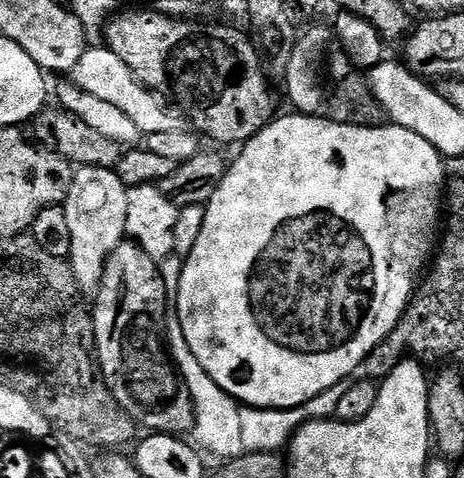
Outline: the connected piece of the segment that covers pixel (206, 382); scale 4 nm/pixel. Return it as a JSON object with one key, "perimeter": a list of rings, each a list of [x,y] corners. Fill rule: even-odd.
{"perimeter":[[[173,253],[161,260],[159,269],[164,279],[166,293],[166,337],[169,339],[170,353],[178,368],[185,386],[188,387],[189,395],[192,397],[195,428],[192,433],[195,444],[204,451],[210,450],[212,454],[227,461],[234,459],[245,452],[243,439],[241,438],[240,407],[239,404],[220,388],[215,380],[208,375],[204,367],[200,365],[199,359],[193,355],[192,349],[184,337],[184,331],[180,324],[178,311],[179,283],[182,274],[183,258]]]}

